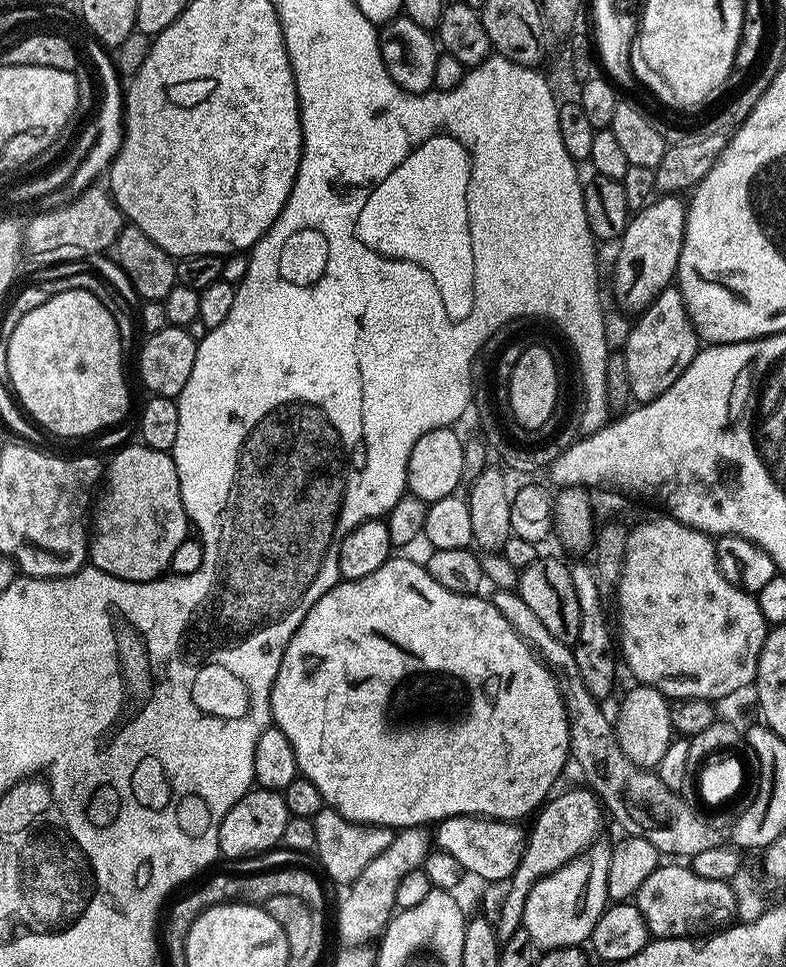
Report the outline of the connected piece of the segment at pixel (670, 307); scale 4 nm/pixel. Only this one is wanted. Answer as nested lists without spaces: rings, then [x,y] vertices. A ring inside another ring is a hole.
[[[676,286],[664,288],[656,301],[645,312],[639,313],[637,320],[640,321],[631,325],[622,355],[633,398],[640,404],[649,404],[666,394],[681,374],[691,369],[692,359],[698,354],[698,337],[684,308],[680,289]]]

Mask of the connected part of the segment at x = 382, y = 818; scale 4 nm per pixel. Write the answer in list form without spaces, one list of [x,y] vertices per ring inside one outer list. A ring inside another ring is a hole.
[[[389,558],[381,568],[374,570],[374,574],[366,574],[366,578],[358,578],[357,580],[341,579],[326,594],[322,594],[322,598],[318,598],[318,602],[314,602],[314,606],[310,606],[306,618],[302,618],[298,630],[294,630],[294,634],[286,646],[286,650],[282,654],[282,666],[278,666],[278,674],[274,678],[271,723],[280,728],[282,734],[286,734],[286,738],[290,738],[290,746],[294,746],[294,758],[296,759],[299,775],[304,776],[310,782],[314,782],[314,786],[318,786],[318,790],[322,790],[322,798],[327,807],[333,808],[335,812],[341,812],[347,820],[355,820],[358,824],[383,824],[385,828],[399,830],[428,826],[431,825],[431,820],[439,822],[447,820],[449,816],[487,816],[496,820],[511,821],[520,820],[522,819],[520,817],[529,813],[530,816],[553,795],[554,790],[552,790],[552,787],[557,787],[560,772],[564,763],[570,757],[568,716],[564,709],[564,701],[560,695],[560,687],[557,685],[557,677],[541,664],[539,658],[523,638],[515,632],[510,622],[499,613],[491,599],[486,598],[484,600],[483,595],[463,596],[462,594],[454,594],[454,590],[446,590],[446,586],[434,582],[434,578],[430,578],[427,567],[423,563],[415,564],[412,560],[396,559]]]

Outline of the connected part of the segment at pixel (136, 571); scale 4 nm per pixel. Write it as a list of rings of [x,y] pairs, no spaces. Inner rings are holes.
[[[142,442],[135,443],[106,464],[102,491],[90,516],[88,560],[91,567],[114,574],[114,578],[146,582],[159,580],[171,569],[174,550],[189,539],[190,521],[171,455],[147,448]]]

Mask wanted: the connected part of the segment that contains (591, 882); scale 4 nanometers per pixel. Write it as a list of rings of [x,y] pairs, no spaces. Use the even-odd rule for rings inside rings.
[[[594,851],[581,852],[562,867],[542,876],[529,890],[522,928],[537,949],[575,948],[591,941],[594,926],[610,903],[608,867],[612,857],[611,851]]]

